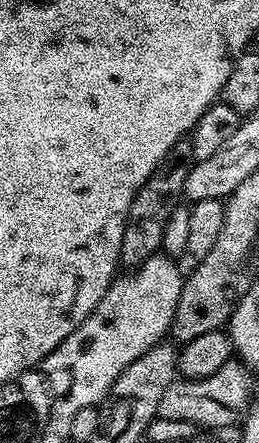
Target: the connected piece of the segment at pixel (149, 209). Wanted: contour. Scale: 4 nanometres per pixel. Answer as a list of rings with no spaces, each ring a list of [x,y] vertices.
[[[170,160],[161,168],[156,169],[151,175],[151,179],[147,179],[147,183],[143,183],[143,187],[139,187],[139,191],[127,211],[120,260],[120,264],[126,270],[136,269],[138,265],[142,265],[146,259],[154,256],[161,249],[167,219],[171,219],[171,211],[175,211],[177,206],[182,204],[187,183],[187,165],[186,162],[172,161]]]

